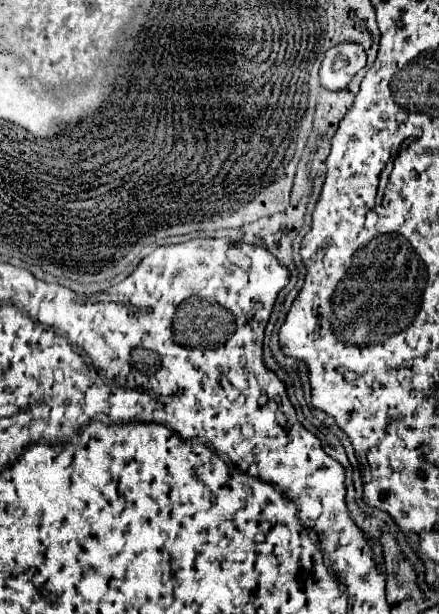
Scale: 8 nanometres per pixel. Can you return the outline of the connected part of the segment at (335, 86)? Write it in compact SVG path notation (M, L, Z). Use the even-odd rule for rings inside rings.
M346 41L326 51L320 67L320 81L326 89L338 91L348 85L348 81L366 65L366 53L360 43Z

